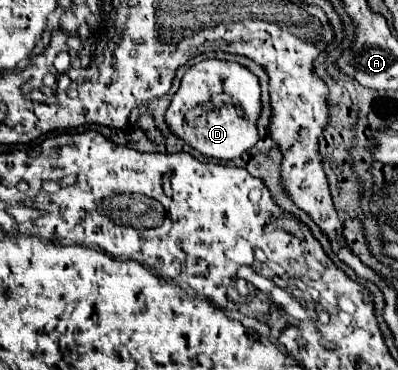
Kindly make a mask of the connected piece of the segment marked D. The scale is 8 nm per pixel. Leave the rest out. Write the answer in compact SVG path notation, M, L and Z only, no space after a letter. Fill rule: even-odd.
M205 59L185 71L181 79L181 87L173 95L165 119L167 119L167 125L199 153L213 159L229 161L229 159L241 157L259 141L259 133L257 133L259 115L261 115L259 79L247 67L239 63L221 61L221 59ZM221 91L227 91L233 103L211 107L201 117L189 117L189 111L193 111L193 107L207 103L207 99L211 101L211 97L215 97Z

